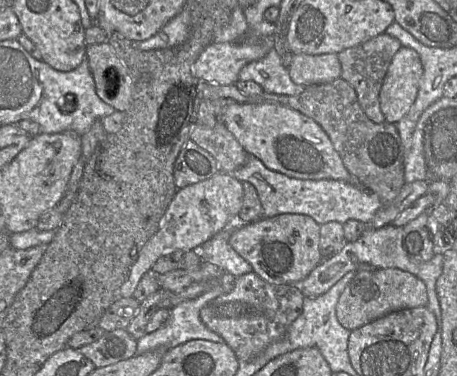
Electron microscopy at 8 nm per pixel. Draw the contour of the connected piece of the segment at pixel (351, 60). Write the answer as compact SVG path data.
M382 33L337 54L341 64L340 77L354 88L362 110L374 123L385 122L385 117L380 109L379 94L392 58L401 46L397 38Z

